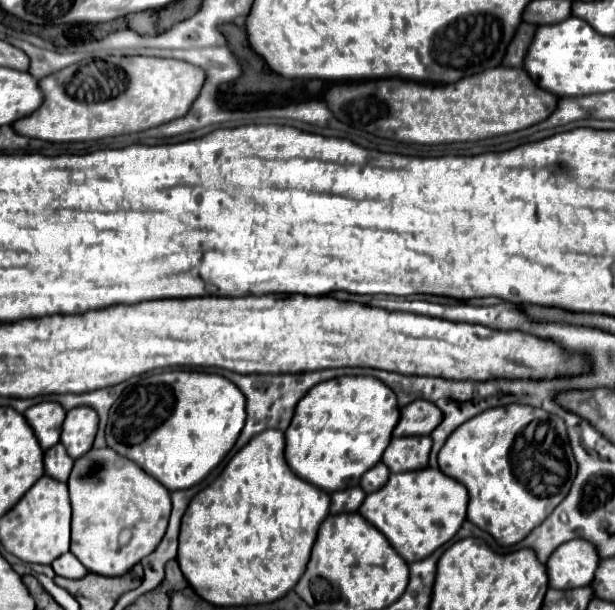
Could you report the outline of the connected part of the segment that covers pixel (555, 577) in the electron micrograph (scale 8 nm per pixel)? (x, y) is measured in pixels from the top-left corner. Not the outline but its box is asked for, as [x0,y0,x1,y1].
[548,541,598,589]

